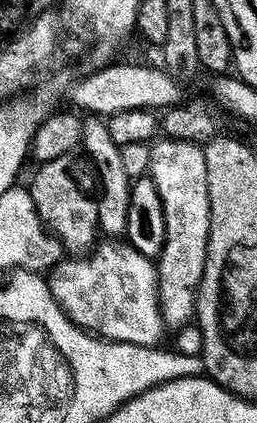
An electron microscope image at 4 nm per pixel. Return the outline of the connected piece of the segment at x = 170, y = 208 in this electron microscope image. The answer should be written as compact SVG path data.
M171 138L155 141L150 147L148 176L156 184L156 192L160 192L166 225L164 248L156 259L158 307L167 327L181 328L195 317L198 285L204 276L208 252L210 206L208 169L203 147L197 142Z

